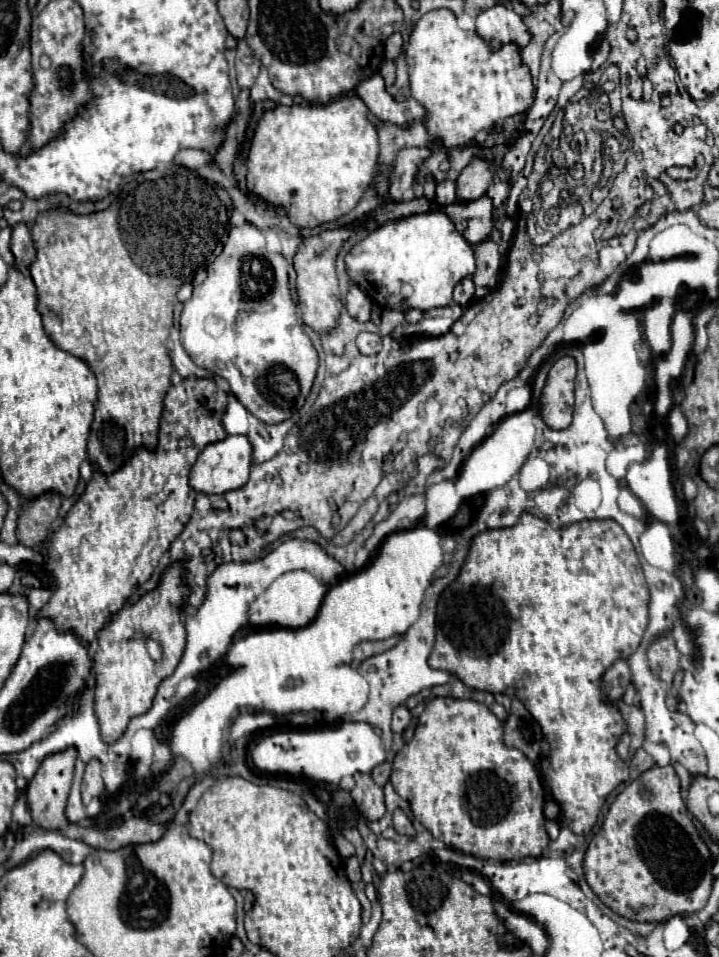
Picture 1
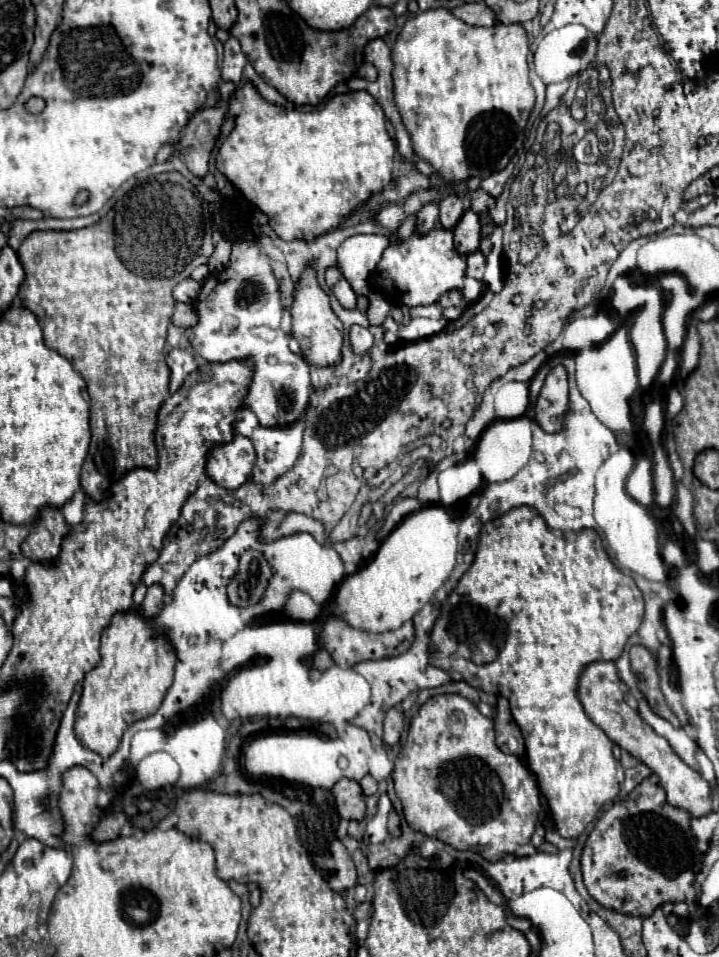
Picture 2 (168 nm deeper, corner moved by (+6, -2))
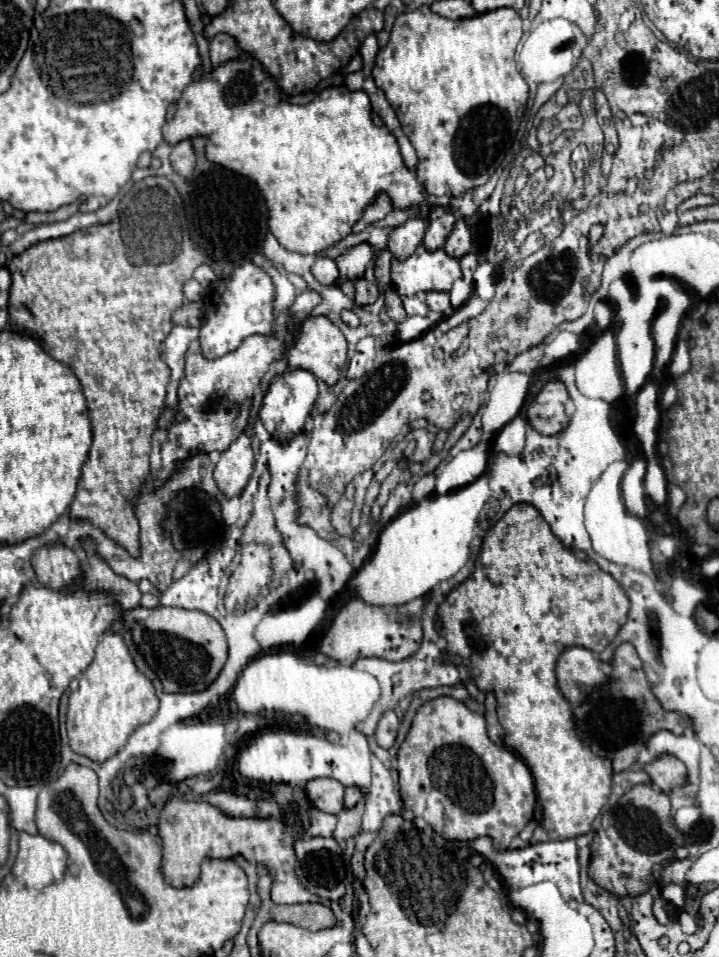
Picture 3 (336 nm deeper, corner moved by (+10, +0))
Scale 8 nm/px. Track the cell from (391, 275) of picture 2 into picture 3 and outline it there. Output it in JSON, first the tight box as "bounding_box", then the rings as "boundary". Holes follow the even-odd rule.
{"bounding_box":[392,246,460,296],"boundary":[[[418,246],[404,262],[392,260],[392,284],[400,296],[414,296],[416,292],[450,292],[456,278],[460,278],[460,264],[444,250],[428,252]]]}

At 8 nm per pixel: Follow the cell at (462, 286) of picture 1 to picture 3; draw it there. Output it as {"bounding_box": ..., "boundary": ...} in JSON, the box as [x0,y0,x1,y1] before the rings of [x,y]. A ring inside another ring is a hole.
{"bounding_box":[426,292,452,312],"boundary":[[[428,292],[426,294],[426,304],[428,304],[430,310],[436,310],[436,312],[448,312],[452,308],[446,292]]]}

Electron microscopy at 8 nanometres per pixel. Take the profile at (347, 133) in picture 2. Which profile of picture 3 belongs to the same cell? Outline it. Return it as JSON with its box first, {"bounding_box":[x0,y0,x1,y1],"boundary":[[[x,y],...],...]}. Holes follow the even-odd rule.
{"bounding_box":[162,56,426,254],"boundary":[[[248,56],[248,58],[236,58],[236,60],[228,60],[228,64],[220,64],[220,68],[214,68],[212,72],[208,74],[202,74],[198,80],[192,80],[192,84],[188,84],[188,88],[182,92],[182,98],[178,100],[178,110],[174,114],[172,120],[168,120],[162,128],[162,136],[168,144],[178,144],[180,140],[186,140],[186,138],[194,138],[194,136],[206,136],[208,138],[208,144],[206,144],[206,158],[210,162],[216,162],[224,168],[230,168],[242,176],[248,176],[250,180],[256,182],[256,186],[260,188],[262,196],[266,198],[266,204],[268,204],[268,210],[270,210],[270,218],[268,218],[268,226],[270,226],[270,232],[278,238],[278,242],[290,250],[290,252],[298,252],[298,254],[320,254],[322,250],[334,246],[336,242],[340,242],[342,238],[346,238],[350,232],[352,232],[352,226],[356,220],[362,218],[362,212],[366,206],[370,206],[378,194],[386,194],[392,202],[392,208],[394,210],[404,210],[404,208],[422,208],[426,204],[426,198],[424,198],[424,188],[422,184],[418,182],[418,176],[416,176],[416,170],[408,168],[404,164],[404,158],[400,154],[400,148],[398,148],[398,140],[396,136],[386,128],[386,126],[376,126],[370,118],[370,100],[366,96],[366,92],[350,92],[348,88],[344,86],[332,86],[332,88],[324,88],[310,104],[290,104],[286,100],[276,100],[276,80],[262,68],[262,64]]]}

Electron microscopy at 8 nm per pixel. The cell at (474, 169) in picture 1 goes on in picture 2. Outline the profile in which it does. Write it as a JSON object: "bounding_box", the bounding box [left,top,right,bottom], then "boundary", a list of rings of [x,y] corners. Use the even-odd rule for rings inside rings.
{"bounding_box":[438,194,464,228],"boundary":[[[450,194],[438,206],[440,206],[440,224],[444,228],[454,228],[464,212],[464,198],[460,198],[458,194]]]}

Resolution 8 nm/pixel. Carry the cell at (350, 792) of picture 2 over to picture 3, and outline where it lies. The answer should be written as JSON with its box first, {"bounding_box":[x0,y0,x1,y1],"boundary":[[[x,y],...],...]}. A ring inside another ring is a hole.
{"bounding_box":[306,778,344,814],"boundary":[[[316,778],[306,784],[306,796],[314,808],[328,814],[338,814],[344,802],[344,786],[334,778]]]}

